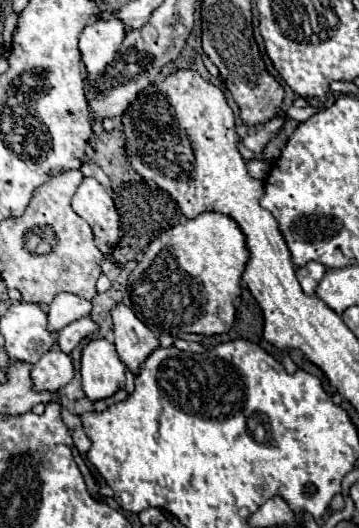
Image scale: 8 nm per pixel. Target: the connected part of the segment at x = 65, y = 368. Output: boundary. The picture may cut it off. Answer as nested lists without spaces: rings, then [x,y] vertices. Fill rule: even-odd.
[[[58,348],[46,352],[36,364],[32,364],[32,388],[38,392],[58,392],[62,390],[74,376],[72,358]]]

